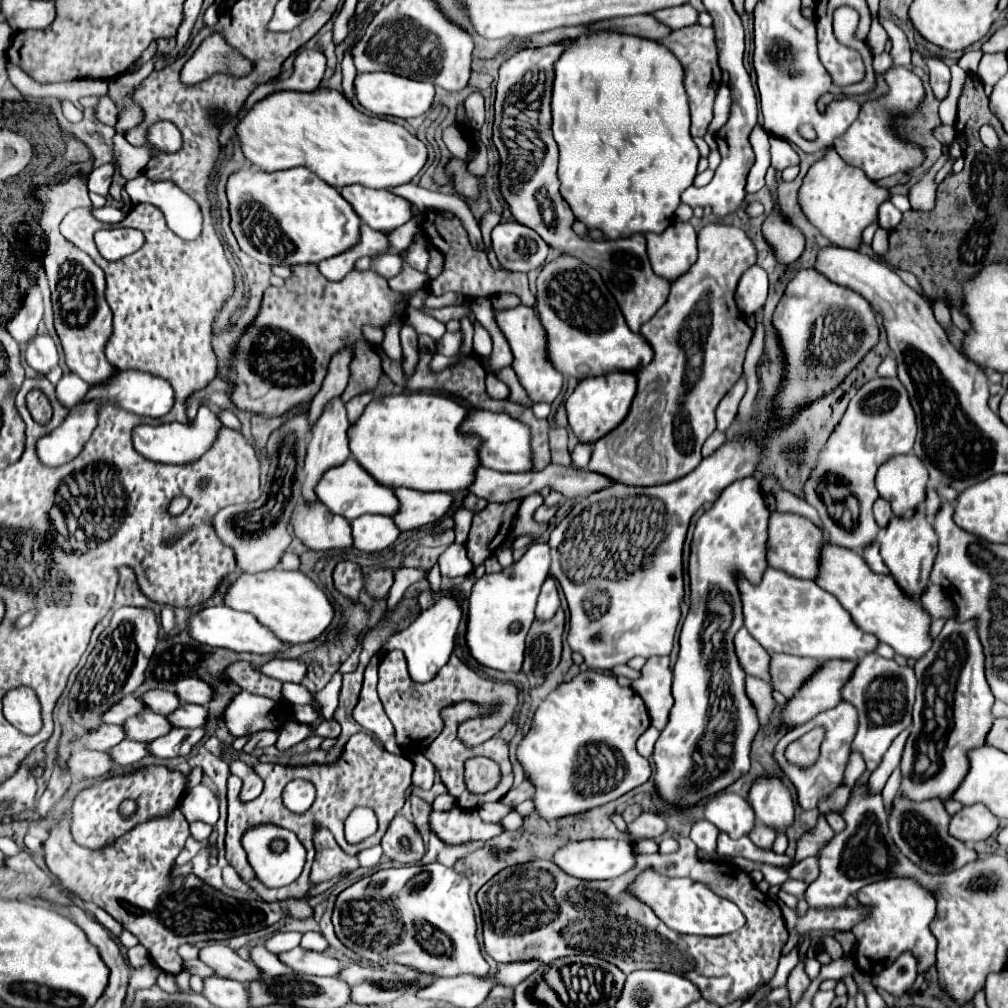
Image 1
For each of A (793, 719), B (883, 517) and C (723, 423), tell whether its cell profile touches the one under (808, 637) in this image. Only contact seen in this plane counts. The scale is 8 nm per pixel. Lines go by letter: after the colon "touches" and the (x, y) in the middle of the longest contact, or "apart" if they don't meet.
A: touches (840, 660)
B: apart
C: apart

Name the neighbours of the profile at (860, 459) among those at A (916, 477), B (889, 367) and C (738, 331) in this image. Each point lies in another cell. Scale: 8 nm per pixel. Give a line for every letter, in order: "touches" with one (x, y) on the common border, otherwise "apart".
A: touches (884, 462)
B: touches (887, 377)
C: apart

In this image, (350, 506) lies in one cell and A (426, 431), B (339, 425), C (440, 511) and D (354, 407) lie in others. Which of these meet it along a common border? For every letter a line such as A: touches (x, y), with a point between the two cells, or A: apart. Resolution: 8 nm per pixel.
A: touches (372, 474)
B: touches (324, 474)
C: touches (399, 502)
D: apart

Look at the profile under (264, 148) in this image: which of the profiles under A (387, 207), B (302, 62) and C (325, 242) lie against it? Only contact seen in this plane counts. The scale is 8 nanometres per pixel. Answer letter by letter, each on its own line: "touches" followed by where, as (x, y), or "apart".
A: touches (365, 186)
B: touches (287, 89)
C: touches (293, 168)

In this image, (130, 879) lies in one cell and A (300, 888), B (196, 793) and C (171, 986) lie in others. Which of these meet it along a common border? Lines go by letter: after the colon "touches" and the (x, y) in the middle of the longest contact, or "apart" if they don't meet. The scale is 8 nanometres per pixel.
A: touches (285, 898)
B: touches (183, 814)
C: touches (168, 973)

